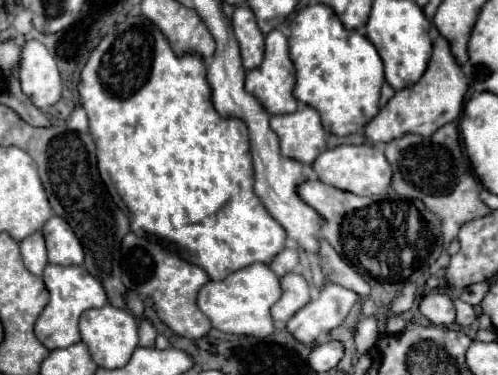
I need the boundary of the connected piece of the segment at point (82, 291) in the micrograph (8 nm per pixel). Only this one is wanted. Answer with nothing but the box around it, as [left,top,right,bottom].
[35,265,107,349]

